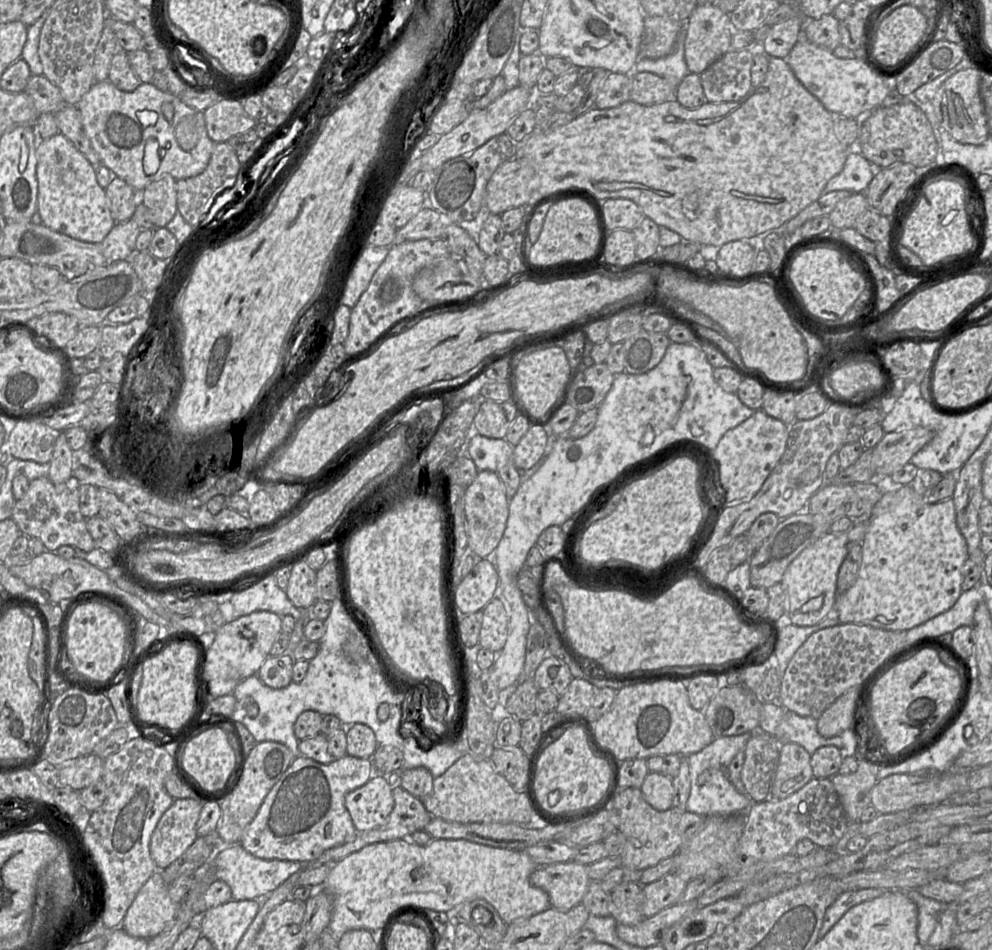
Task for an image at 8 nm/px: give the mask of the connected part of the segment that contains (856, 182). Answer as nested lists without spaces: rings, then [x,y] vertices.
[[[850,149],[842,171],[831,178],[823,193],[838,190],[865,193],[875,175],[873,165],[857,150]]]

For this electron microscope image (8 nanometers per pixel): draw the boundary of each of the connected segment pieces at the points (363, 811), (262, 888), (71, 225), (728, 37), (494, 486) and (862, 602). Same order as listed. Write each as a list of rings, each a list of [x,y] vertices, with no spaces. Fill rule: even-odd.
[[[374,775],[364,785],[345,795],[345,806],[358,832],[384,825],[394,807],[388,777]]]
[[[241,843],[222,844],[219,853],[214,855],[214,877],[227,883],[233,900],[254,900],[262,895],[270,895],[292,874],[300,871],[304,865],[298,861],[280,859],[261,859],[247,852]]]
[[[63,134],[37,141],[37,212],[42,224],[73,239],[101,244],[115,226],[106,191],[97,182],[94,166]]]
[[[697,5],[688,18],[685,60],[689,72],[700,75],[731,49],[735,34],[730,14],[717,5]]]
[[[480,471],[464,491],[464,504],[468,522],[468,544],[478,558],[491,558],[498,546],[509,515],[510,497],[496,472]]]
[[[917,484],[903,485],[882,495],[868,516],[867,532],[862,542],[862,561],[858,576],[851,588],[837,595],[835,602],[836,616],[841,624],[864,624],[891,631],[908,631],[929,619],[949,610],[962,593],[962,567],[969,558],[967,542],[960,532],[957,521],[953,498],[938,503],[928,503],[922,495],[922,489]]]

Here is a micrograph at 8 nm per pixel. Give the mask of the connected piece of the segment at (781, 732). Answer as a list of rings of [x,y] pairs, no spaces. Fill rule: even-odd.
[[[784,709],[784,716],[775,731],[774,738],[781,743],[796,743],[812,755],[823,746],[843,748],[840,736],[824,738],[817,730],[817,719],[810,716],[800,716],[793,711]]]

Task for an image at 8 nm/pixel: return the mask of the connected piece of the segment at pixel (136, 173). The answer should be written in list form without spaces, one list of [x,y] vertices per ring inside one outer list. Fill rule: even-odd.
[[[108,80],[98,82],[83,95],[76,106],[81,114],[84,131],[98,154],[101,164],[130,185],[138,195],[150,183],[160,180],[163,176],[172,176],[175,180],[195,177],[206,169],[210,161],[214,142],[208,136],[203,112],[198,112],[187,106],[177,96],[169,92],[158,90],[151,83],[141,83],[134,91],[124,92]],[[165,102],[171,103],[174,107],[174,117],[171,121],[168,121],[161,111],[161,106]],[[186,116],[195,117],[198,132],[198,143],[189,152],[182,150],[175,138],[176,127]]]

